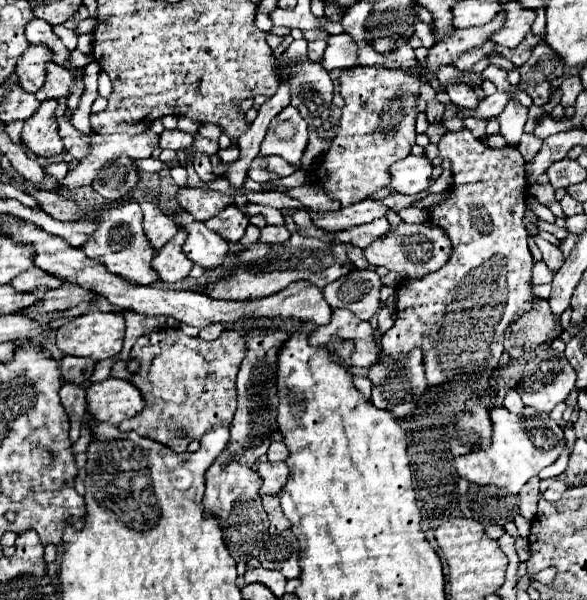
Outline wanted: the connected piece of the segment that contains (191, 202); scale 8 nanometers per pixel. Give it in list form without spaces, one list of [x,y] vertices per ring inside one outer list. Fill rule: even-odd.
[[[179,188],[177,200],[183,210],[187,210],[195,220],[201,222],[209,220],[213,214],[217,214],[217,210],[233,204],[231,196],[209,188]]]

